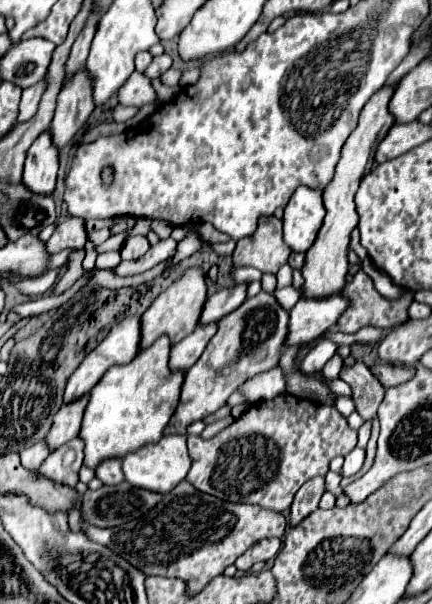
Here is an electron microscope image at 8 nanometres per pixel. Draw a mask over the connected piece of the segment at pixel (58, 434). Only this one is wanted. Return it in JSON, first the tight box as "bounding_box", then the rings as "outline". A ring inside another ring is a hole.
{"bounding_box":[46,394,88,448],"outline":[[[88,394],[80,396],[78,400],[70,404],[62,404],[58,414],[54,416],[54,424],[46,436],[46,444],[52,448],[58,448],[72,440],[74,436],[80,434],[80,424],[82,424],[82,414],[88,404]]]}

